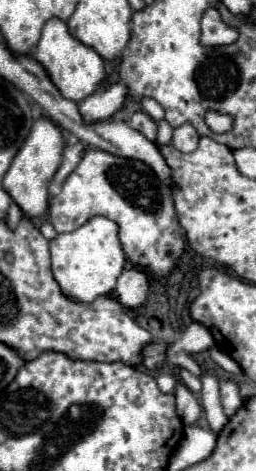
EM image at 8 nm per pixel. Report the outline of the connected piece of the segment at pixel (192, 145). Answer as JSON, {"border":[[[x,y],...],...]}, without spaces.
{"border":[[[185,124],[185,126],[179,126],[173,130],[173,146],[179,150],[179,152],[193,152],[197,148],[197,142],[199,142],[199,134],[193,126]]]}

